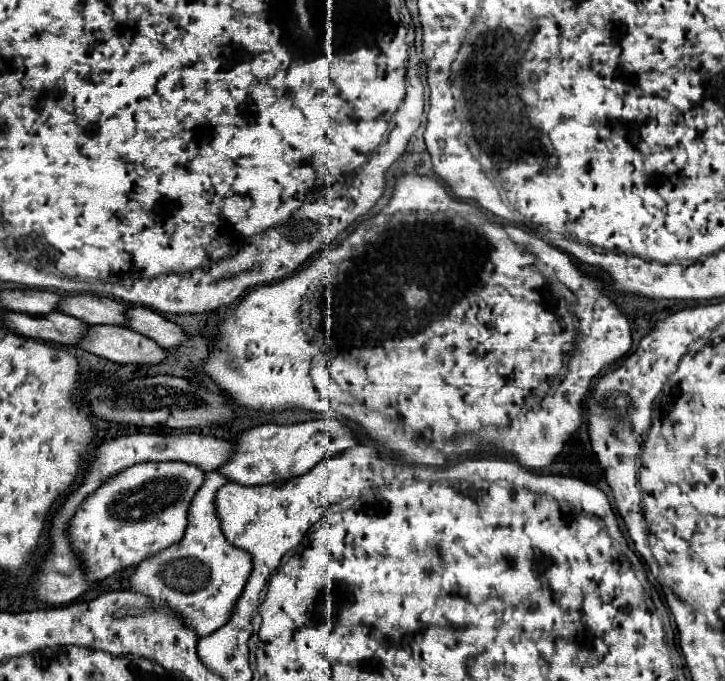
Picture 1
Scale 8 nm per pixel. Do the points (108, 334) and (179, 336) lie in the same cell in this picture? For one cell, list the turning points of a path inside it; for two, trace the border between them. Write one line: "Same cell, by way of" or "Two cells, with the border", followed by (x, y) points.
Two cells, with the border (126, 326), (145, 337), (149, 337), (149, 339), (152, 339), (155, 343), (168, 350)

